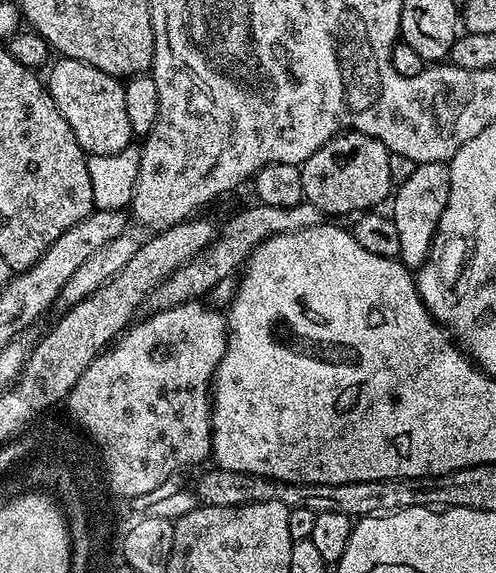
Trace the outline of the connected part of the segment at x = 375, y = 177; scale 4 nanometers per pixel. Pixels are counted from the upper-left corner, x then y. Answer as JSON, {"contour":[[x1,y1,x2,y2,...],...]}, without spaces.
{"contour":[[351,130,339,133,300,165,305,201,328,218,351,217,375,209,393,191,392,163,388,148,378,138]]}

